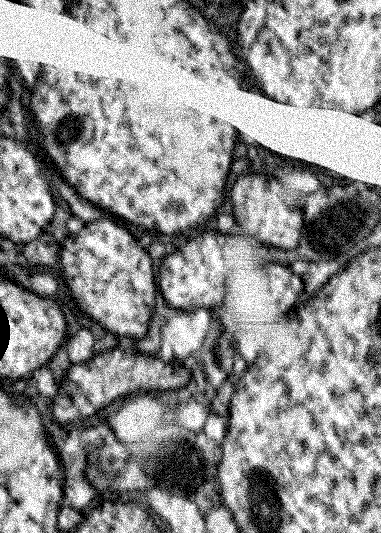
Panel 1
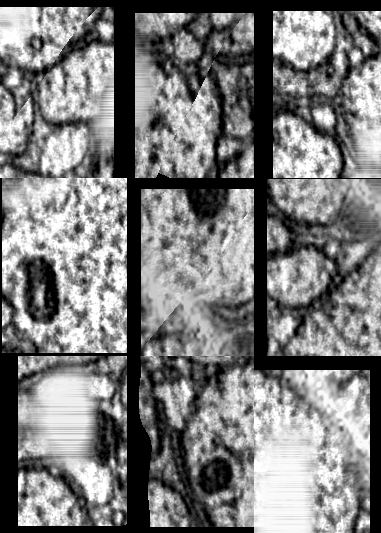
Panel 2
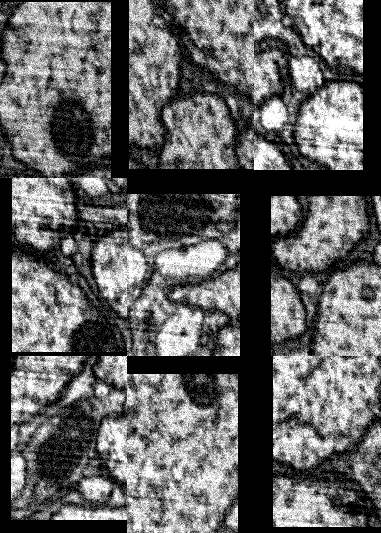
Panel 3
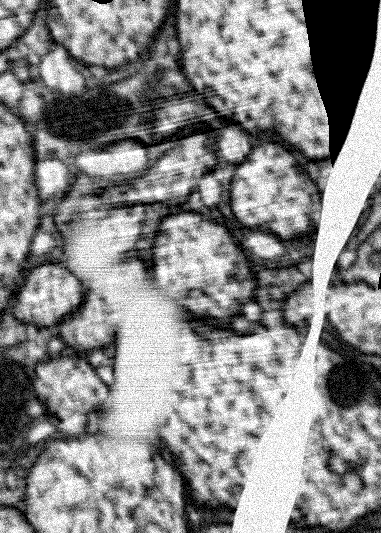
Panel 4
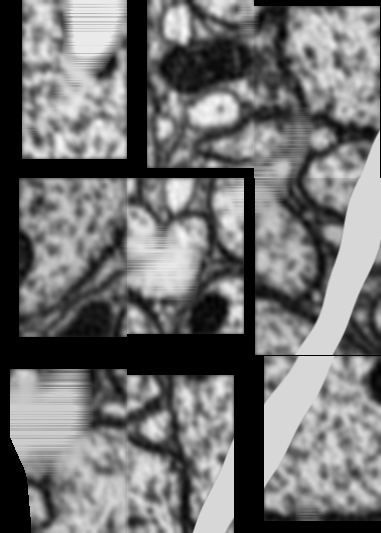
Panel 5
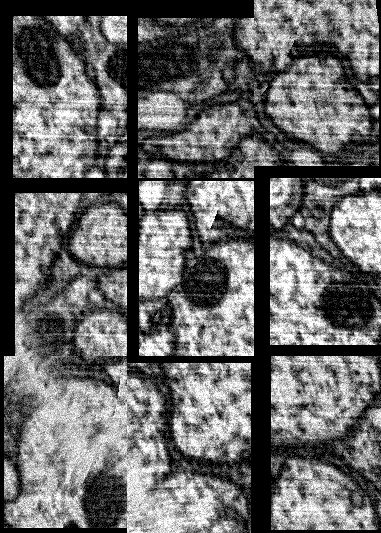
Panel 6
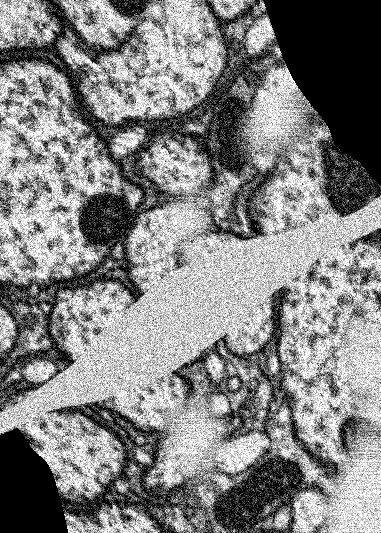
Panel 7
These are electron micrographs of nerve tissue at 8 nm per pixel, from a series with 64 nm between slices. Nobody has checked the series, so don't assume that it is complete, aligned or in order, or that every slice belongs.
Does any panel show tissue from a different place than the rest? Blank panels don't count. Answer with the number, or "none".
none

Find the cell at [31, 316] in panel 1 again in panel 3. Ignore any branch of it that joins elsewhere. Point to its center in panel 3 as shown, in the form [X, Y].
[336, 126]

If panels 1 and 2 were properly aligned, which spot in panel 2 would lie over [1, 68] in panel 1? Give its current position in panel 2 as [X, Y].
[150, 411]

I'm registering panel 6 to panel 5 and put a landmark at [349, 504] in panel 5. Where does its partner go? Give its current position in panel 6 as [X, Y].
[302, 432]

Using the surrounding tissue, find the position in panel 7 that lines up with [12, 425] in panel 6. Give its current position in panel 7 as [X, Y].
[235, 53]

